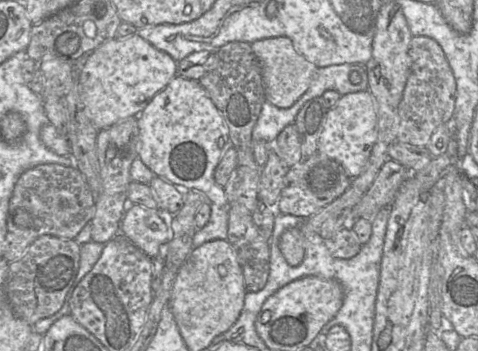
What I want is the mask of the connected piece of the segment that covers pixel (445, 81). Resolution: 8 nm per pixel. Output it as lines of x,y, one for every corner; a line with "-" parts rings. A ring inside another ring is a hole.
413,36
409,45
410,74
398,105
396,142
426,147
438,126
448,123
454,113
456,81
439,43
428,36

